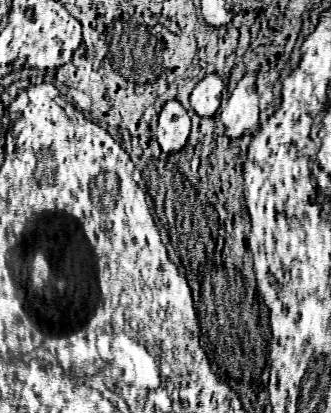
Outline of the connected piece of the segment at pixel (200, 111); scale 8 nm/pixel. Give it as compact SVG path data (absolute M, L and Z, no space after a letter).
M218 74L204 76L190 94L190 106L198 116L212 116L220 106L224 82Z

